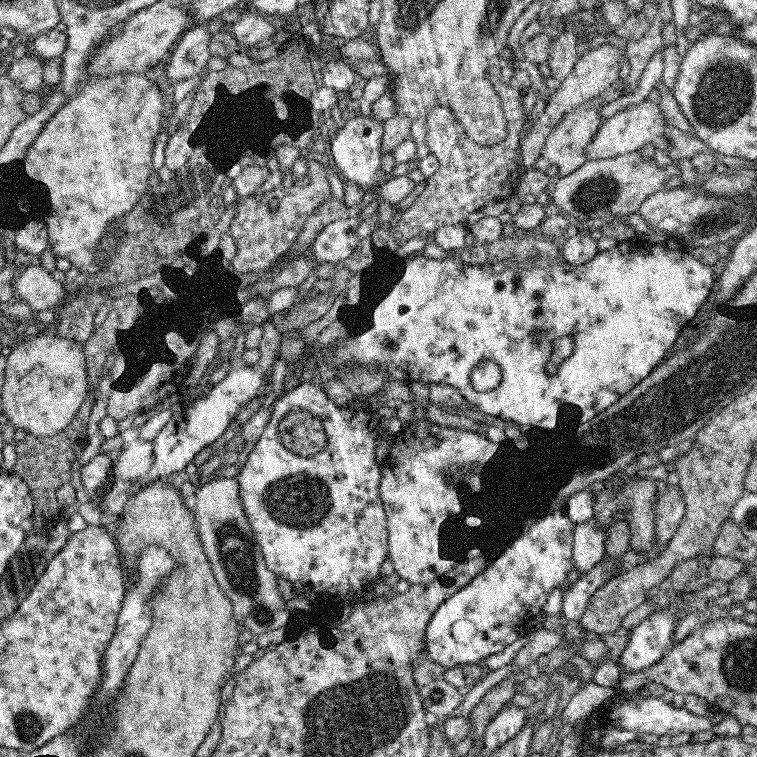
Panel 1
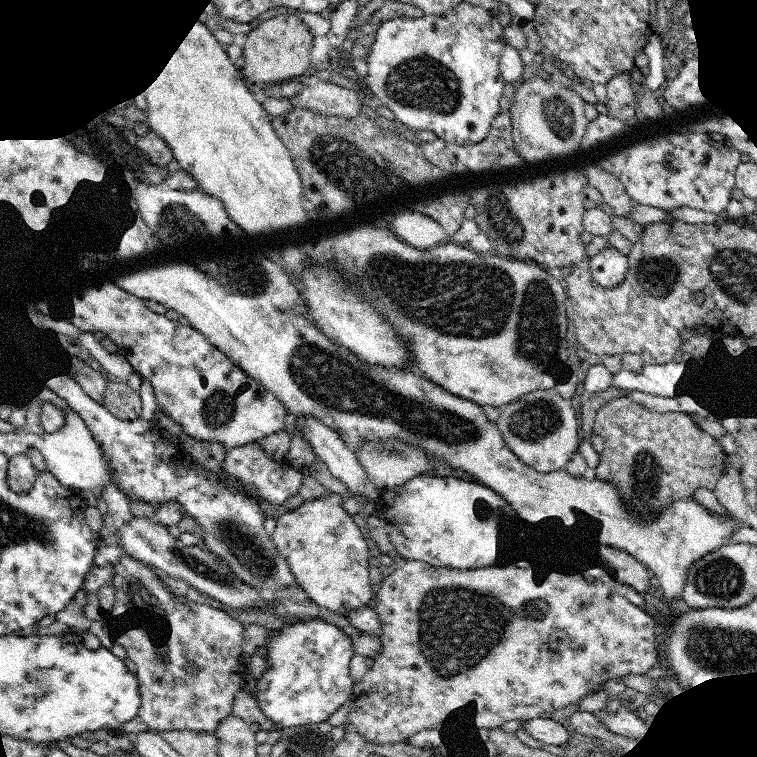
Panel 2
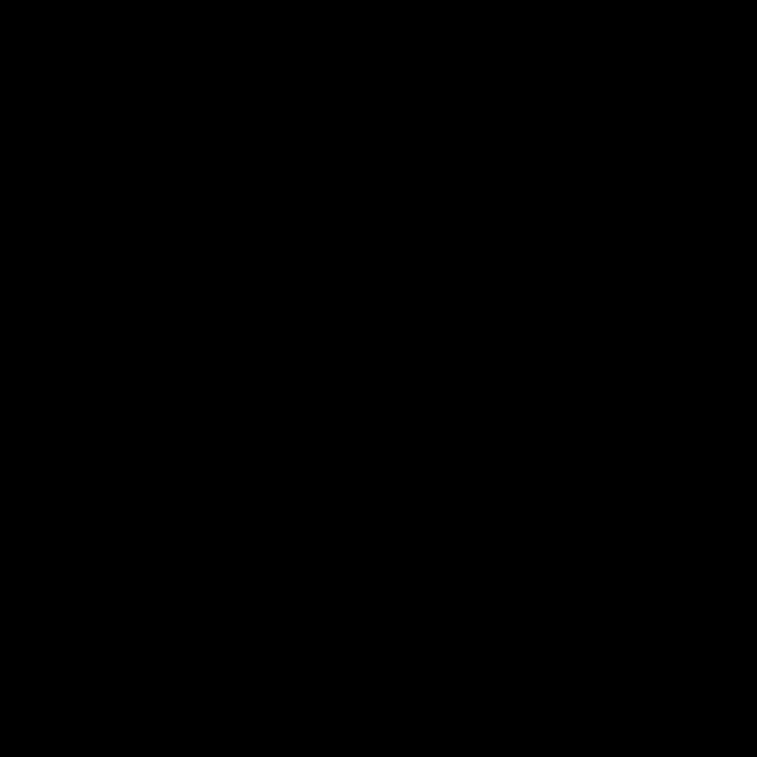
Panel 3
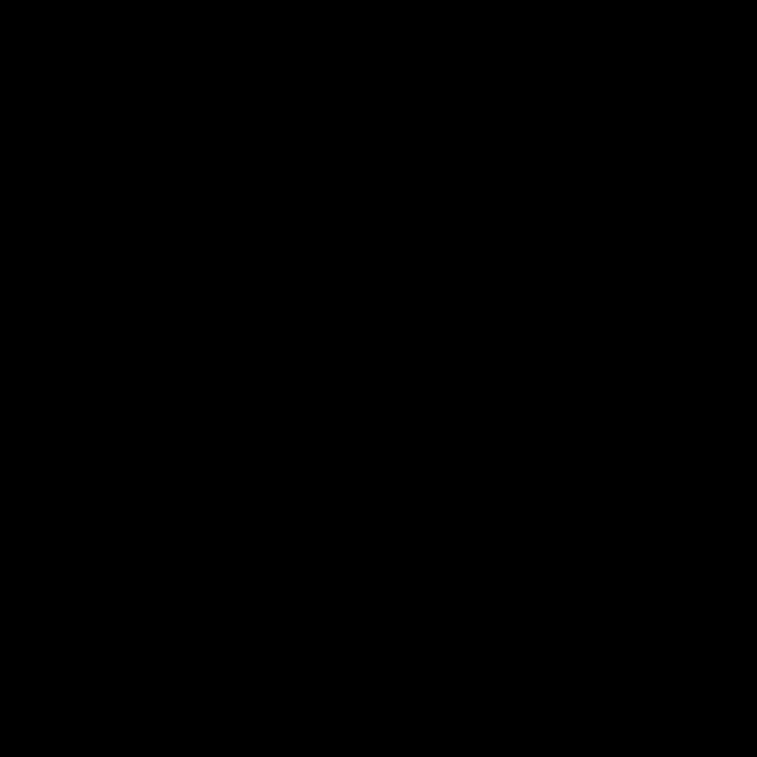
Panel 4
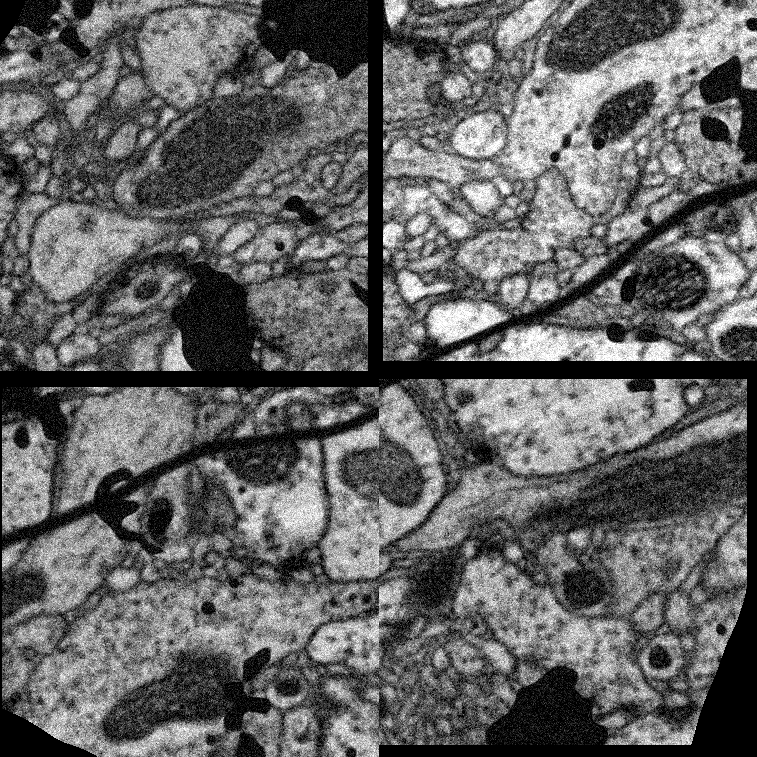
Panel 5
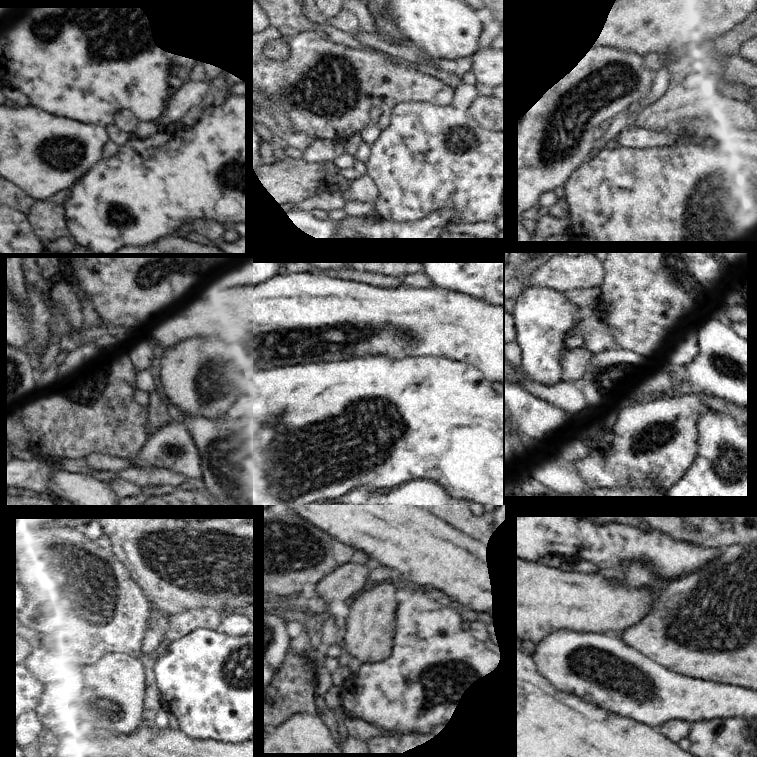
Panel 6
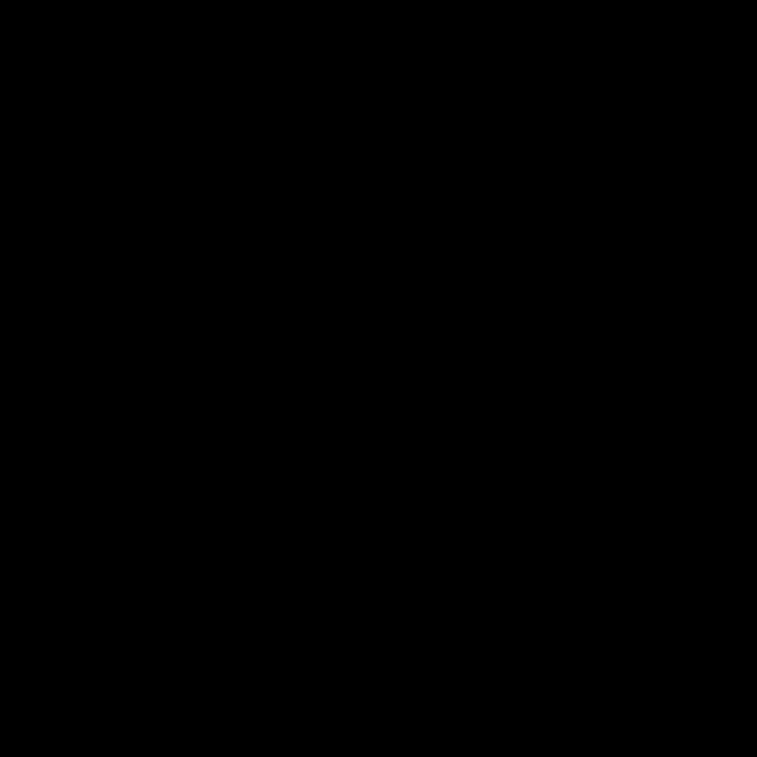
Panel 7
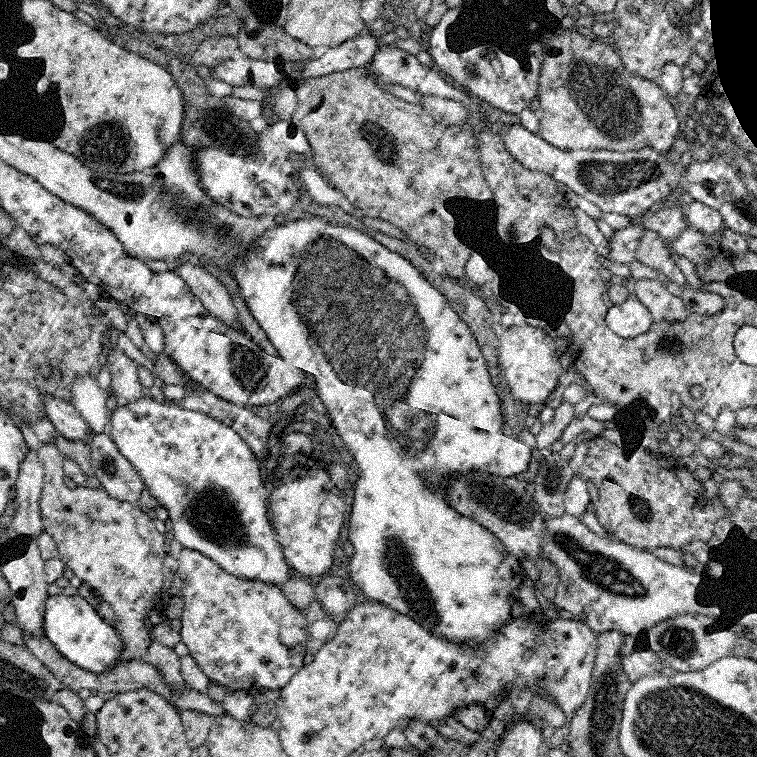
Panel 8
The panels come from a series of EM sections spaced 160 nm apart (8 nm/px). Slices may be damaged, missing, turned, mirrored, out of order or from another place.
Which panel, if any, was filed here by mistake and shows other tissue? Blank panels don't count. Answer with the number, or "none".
none

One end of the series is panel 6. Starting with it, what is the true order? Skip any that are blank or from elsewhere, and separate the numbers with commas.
6, 2, 8, 1, 5

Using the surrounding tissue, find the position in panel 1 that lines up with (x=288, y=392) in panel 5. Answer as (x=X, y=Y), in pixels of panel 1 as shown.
(x=285, y=411)

